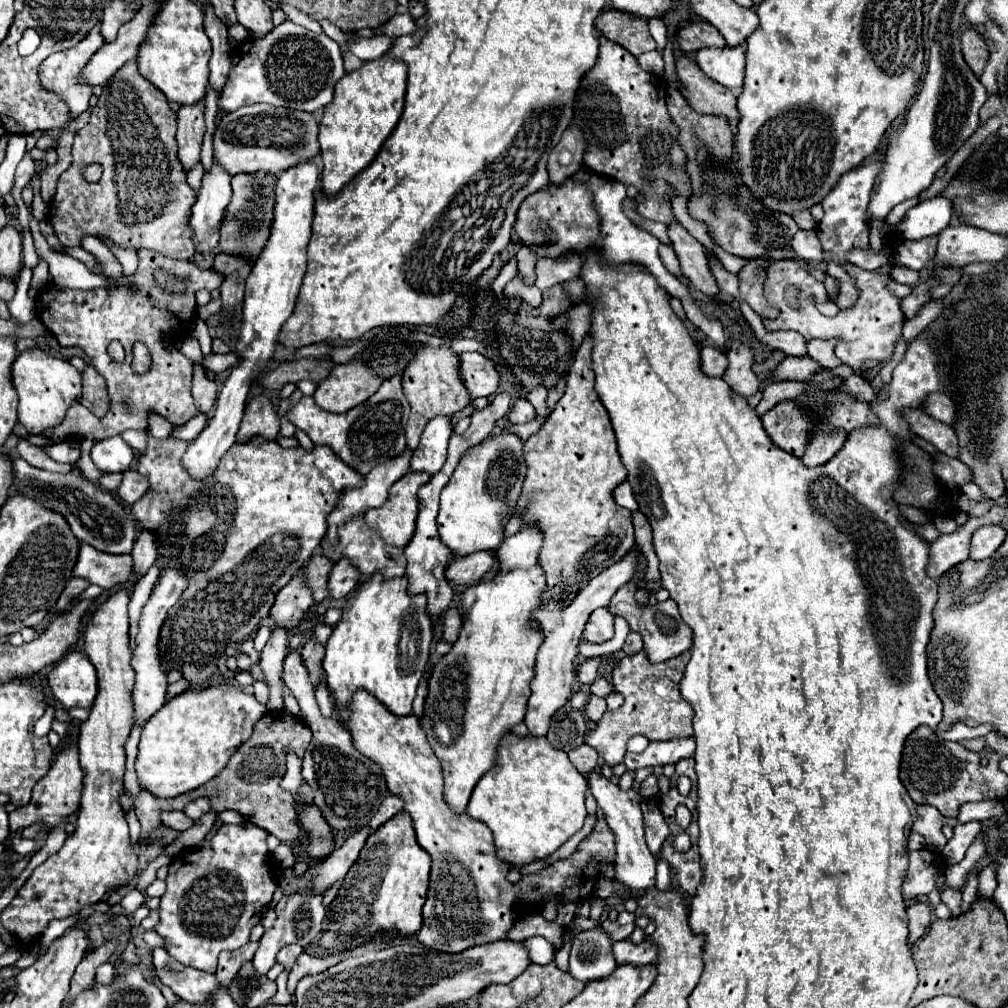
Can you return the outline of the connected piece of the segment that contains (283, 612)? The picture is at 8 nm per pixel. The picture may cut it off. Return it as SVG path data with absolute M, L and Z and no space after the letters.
M296 574L294 580L290 580L276 594L276 600L270 608L268 618L272 620L272 626L282 626L288 632L292 632L304 620L304 614L308 612L310 604L312 604L312 598L306 586L306 578L302 574Z

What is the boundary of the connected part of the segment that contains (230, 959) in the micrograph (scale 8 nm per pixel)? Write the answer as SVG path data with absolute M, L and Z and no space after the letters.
M248 942L246 946L238 948L238 950L232 950L232 952L222 952L220 954L220 962L218 962L218 970L216 970L216 978L218 982L222 982L222 986L230 986L234 974L238 972L238 968L244 964L244 962L250 962L254 952L258 948L258 942Z

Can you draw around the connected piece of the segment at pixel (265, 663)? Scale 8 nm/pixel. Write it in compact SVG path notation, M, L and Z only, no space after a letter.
M272 628L272 636L266 644L266 648L260 654L260 670L264 676L264 682L270 688L270 698L266 702L268 710L280 710L282 708L282 696L284 696L284 682L282 682L282 662L288 654L288 632L282 628Z

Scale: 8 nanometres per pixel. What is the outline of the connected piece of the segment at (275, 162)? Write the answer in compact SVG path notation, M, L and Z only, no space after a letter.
M270 104L242 106L232 112L232 118L220 122L214 134L214 154L230 176L238 172L266 172L276 176L290 166L308 162L320 154L316 116L312 112L276 108Z

